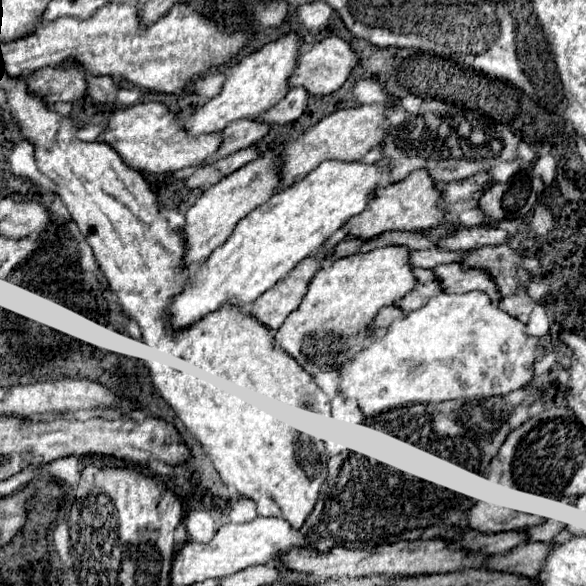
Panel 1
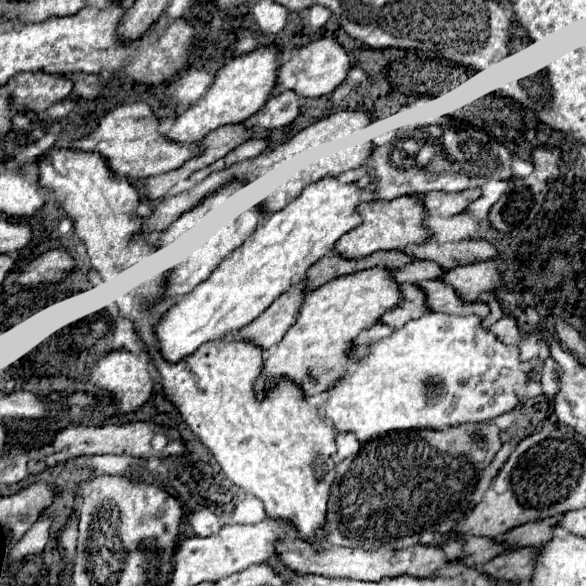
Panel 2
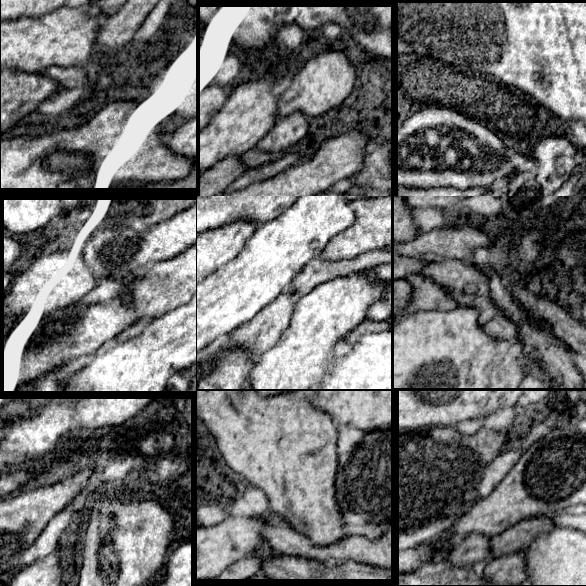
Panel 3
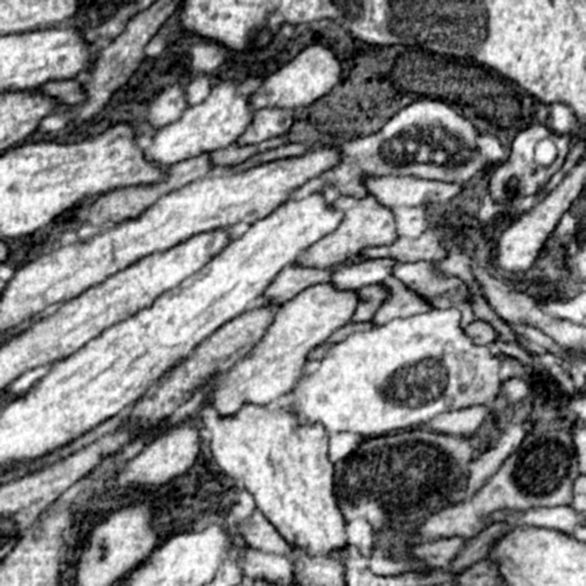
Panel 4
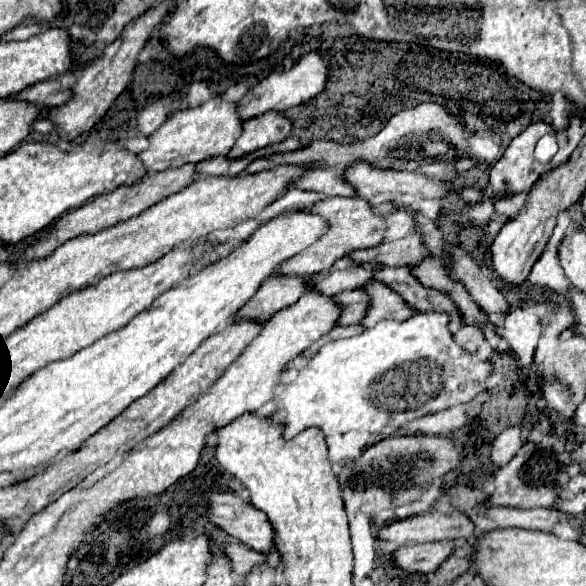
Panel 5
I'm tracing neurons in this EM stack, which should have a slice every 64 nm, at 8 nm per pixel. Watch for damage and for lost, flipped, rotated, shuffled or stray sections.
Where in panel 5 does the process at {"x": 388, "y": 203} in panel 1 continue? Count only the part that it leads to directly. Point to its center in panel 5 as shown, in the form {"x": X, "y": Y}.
{"x": 352, "y": 226}

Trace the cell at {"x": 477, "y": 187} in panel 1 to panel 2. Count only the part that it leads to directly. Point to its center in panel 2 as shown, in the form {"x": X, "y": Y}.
{"x": 435, "y": 204}

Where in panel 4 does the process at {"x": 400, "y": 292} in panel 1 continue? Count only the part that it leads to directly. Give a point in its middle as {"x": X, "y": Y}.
{"x": 269, "y": 372}

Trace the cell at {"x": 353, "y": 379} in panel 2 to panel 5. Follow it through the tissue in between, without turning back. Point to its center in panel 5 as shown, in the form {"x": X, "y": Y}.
{"x": 398, "y": 371}

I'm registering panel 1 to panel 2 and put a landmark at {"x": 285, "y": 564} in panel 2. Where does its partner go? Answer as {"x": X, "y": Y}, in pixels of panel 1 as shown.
{"x": 276, "y": 566}

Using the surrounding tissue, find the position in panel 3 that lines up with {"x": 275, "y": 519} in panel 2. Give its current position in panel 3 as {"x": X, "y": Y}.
{"x": 277, "y": 507}

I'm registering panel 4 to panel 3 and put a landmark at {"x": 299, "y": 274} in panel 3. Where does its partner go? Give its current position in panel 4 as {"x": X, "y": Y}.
{"x": 290, "y": 272}

